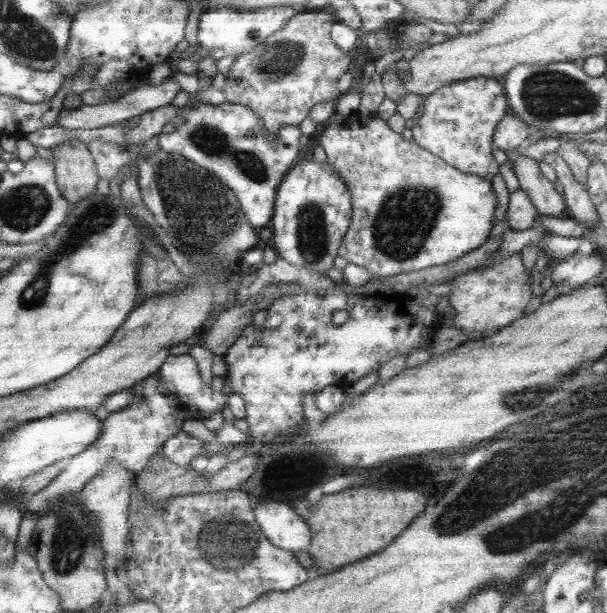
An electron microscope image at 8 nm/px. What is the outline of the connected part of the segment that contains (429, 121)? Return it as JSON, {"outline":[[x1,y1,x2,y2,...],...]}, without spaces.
{"outline":[[475,77,454,82,424,97,417,124,411,128,412,141,461,173,491,182,500,167,491,154,493,134,507,115,507,106,504,88,495,78]]}

